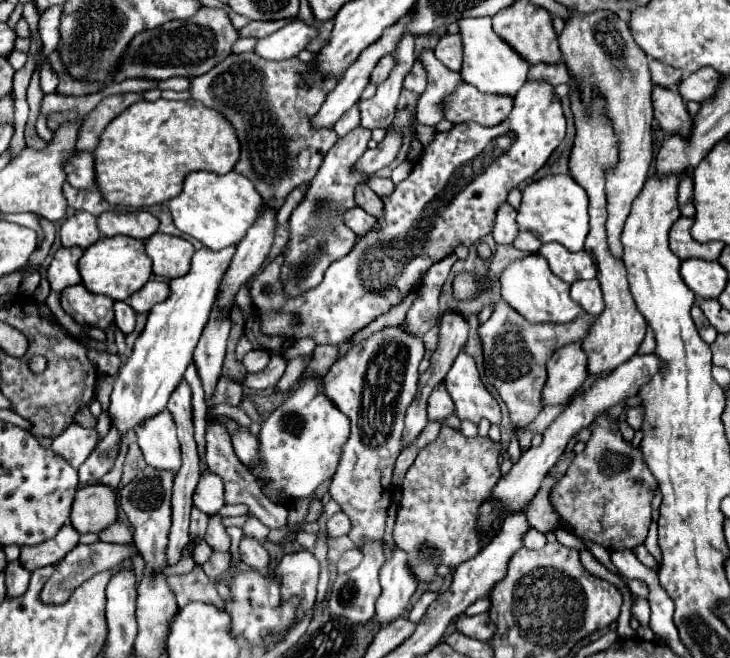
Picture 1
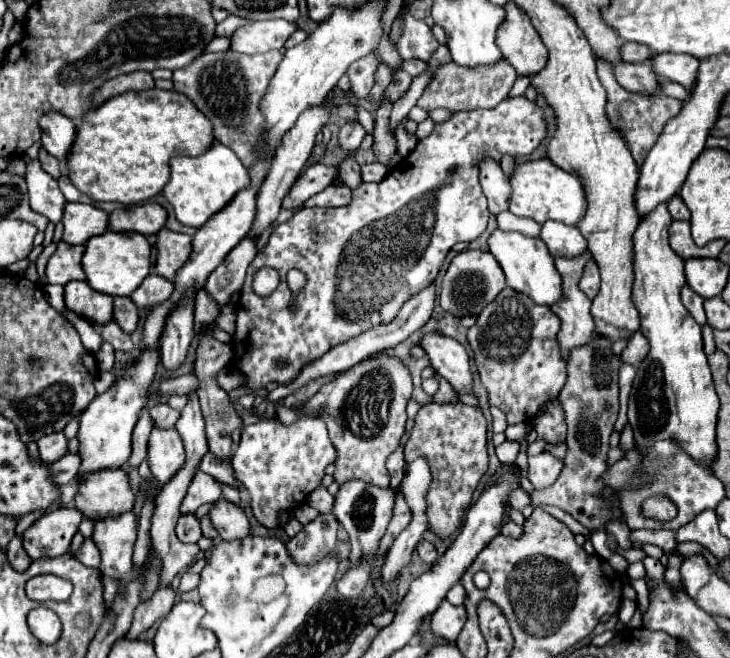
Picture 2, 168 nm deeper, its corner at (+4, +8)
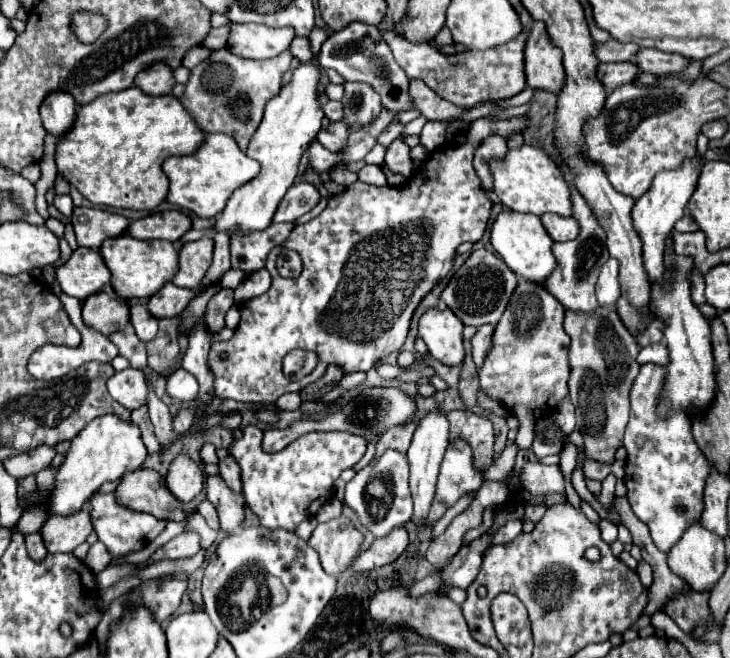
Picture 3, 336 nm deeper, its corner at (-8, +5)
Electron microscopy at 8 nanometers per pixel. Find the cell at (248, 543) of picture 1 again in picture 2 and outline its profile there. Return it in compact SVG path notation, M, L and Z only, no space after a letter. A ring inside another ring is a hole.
M218 499L214 503L214 507L210 511L210 519L224 541L246 539L248 535L252 535L252 529L250 529L244 509L238 505L232 505L224 499Z

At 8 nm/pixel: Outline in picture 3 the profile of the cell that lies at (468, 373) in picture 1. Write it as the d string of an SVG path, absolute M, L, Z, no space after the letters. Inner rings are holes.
M430 308L418 322L418 334L426 342L428 352L446 366L460 366L464 360L462 328L462 322L448 308Z

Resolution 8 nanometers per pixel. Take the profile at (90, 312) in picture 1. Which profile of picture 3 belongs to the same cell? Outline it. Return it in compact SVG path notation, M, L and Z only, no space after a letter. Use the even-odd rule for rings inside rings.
M106 284L98 294L84 300L82 318L86 326L110 336L114 332L122 332L130 322L130 304L120 298L110 284Z

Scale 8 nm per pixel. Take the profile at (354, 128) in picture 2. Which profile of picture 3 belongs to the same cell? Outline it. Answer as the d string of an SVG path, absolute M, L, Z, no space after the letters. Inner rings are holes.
M394 118L394 120L388 124L388 128L386 128L386 130L384 130L384 132L378 136L378 144L388 146L390 142L394 142L394 140L396 140L396 138L402 134L402 128L404 128L404 126L402 126L402 124L400 124L400 122Z

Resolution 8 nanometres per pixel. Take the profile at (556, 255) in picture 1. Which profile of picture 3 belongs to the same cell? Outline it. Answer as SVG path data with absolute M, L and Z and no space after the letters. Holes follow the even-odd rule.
M544 214L540 216L546 232L550 234L552 240L556 242L564 242L564 240L572 240L578 236L578 224L574 218L564 218L558 214Z

